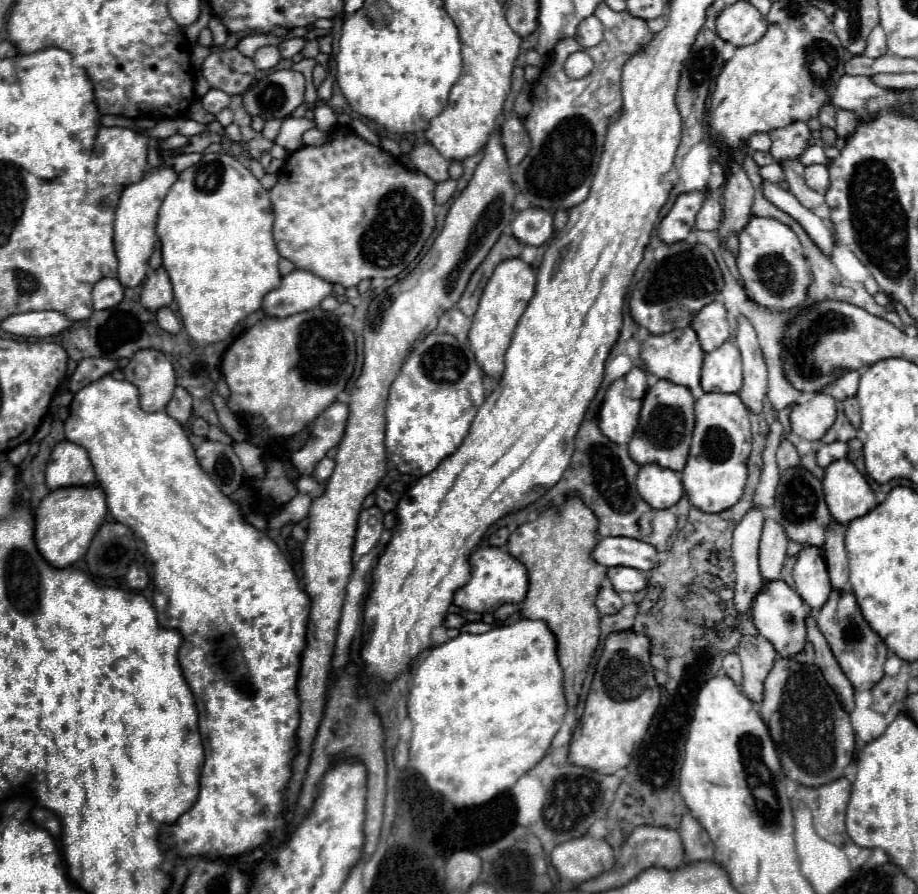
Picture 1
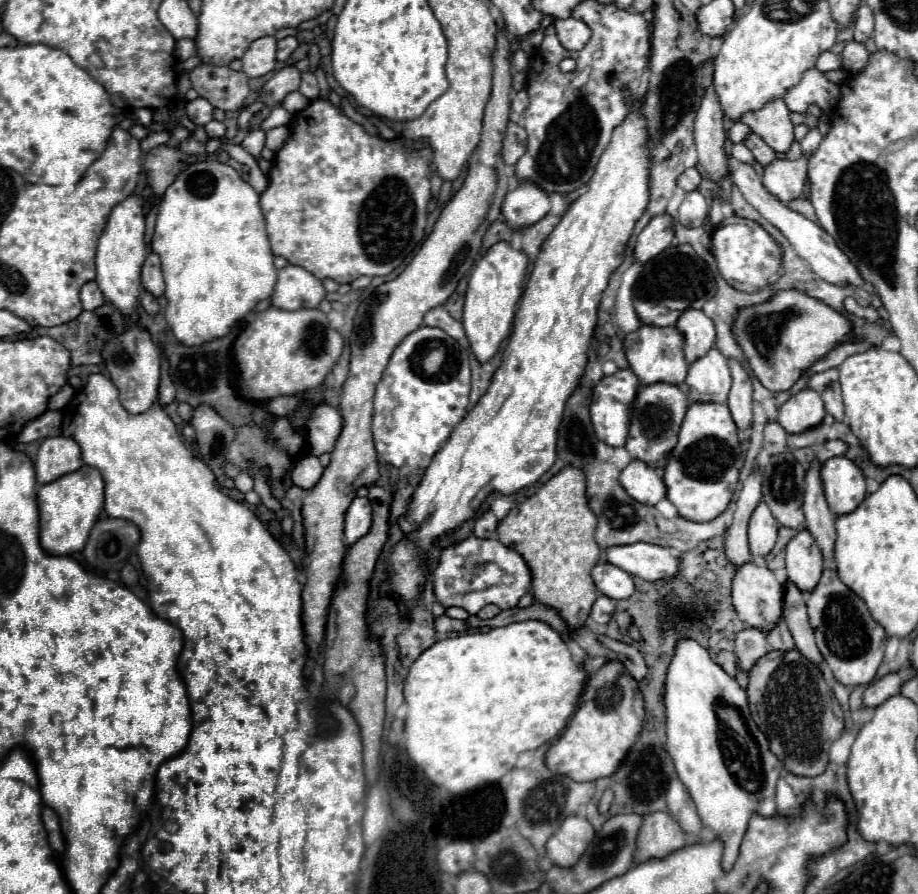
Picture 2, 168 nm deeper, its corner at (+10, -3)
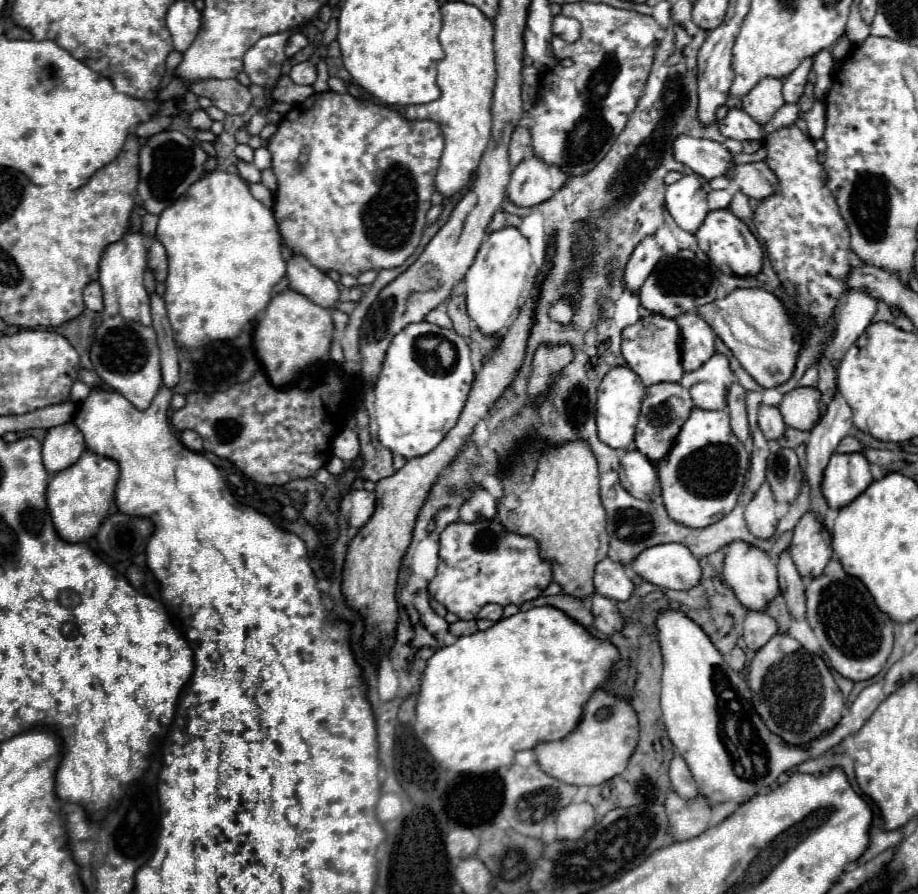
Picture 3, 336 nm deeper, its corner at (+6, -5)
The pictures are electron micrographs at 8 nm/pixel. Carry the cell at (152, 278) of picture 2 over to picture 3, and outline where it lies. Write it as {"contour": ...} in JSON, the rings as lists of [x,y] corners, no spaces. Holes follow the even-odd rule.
{"contour":[[[153,240],[149,244],[149,268],[153,270],[157,282],[163,282],[167,278],[167,254],[159,240]]]}

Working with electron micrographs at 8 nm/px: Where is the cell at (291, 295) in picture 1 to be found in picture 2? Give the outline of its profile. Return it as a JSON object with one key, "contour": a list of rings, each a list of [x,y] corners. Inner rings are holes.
{"contour":[[[285,266],[279,270],[275,292],[271,296],[271,306],[281,310],[301,310],[317,308],[325,298],[325,288],[311,272],[301,266]]]}

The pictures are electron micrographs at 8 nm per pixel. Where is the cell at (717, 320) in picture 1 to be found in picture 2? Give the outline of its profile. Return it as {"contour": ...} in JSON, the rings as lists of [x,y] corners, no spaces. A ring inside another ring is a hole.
{"contour":[[[685,310],[679,316],[677,330],[685,338],[685,358],[689,364],[707,354],[715,344],[715,324],[703,310]]]}

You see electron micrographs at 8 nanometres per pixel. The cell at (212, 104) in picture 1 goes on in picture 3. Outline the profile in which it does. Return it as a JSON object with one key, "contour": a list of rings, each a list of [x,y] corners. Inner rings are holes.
{"contour":[[[195,110],[189,116],[189,122],[191,122],[191,128],[195,128],[195,130],[209,130],[213,124],[213,120],[207,116],[205,110]]]}

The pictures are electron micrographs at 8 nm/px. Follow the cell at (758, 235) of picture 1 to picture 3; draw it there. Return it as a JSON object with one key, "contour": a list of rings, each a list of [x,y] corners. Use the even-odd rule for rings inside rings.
{"contour":[[[711,210],[705,216],[705,220],[703,220],[703,224],[699,228],[709,230],[709,234],[703,238],[703,240],[707,240],[707,248],[703,248],[703,250],[721,272],[723,272],[723,262],[727,264],[727,270],[731,268],[731,272],[737,274],[737,276],[755,276],[761,270],[763,250],[761,250],[759,242],[757,242],[757,238],[729,210]]]}

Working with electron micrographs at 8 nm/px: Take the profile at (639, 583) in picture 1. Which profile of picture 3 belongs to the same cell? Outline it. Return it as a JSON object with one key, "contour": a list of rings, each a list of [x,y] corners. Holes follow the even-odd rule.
{"contour":[[[611,558],[601,560],[595,566],[595,592],[611,600],[627,600],[633,592],[633,582],[625,566]]]}

